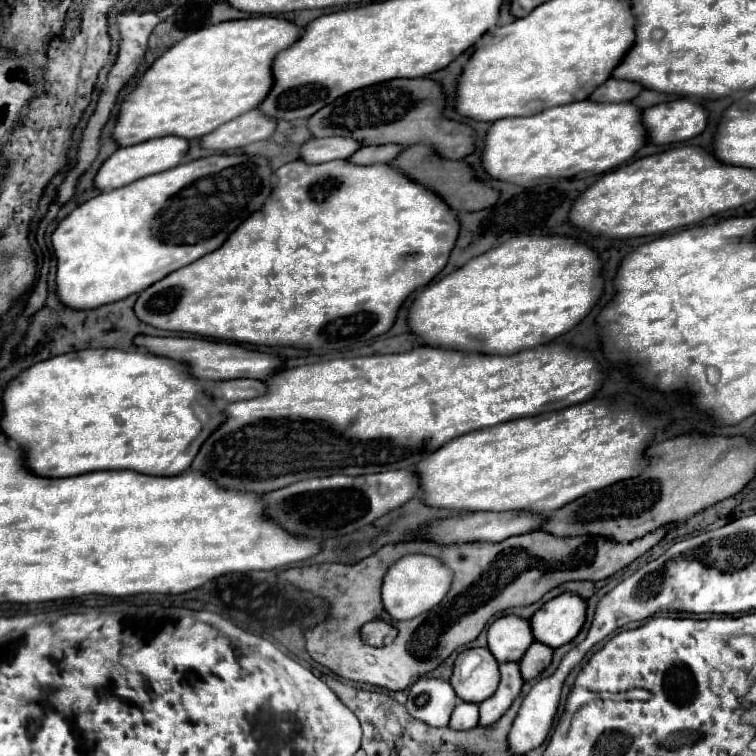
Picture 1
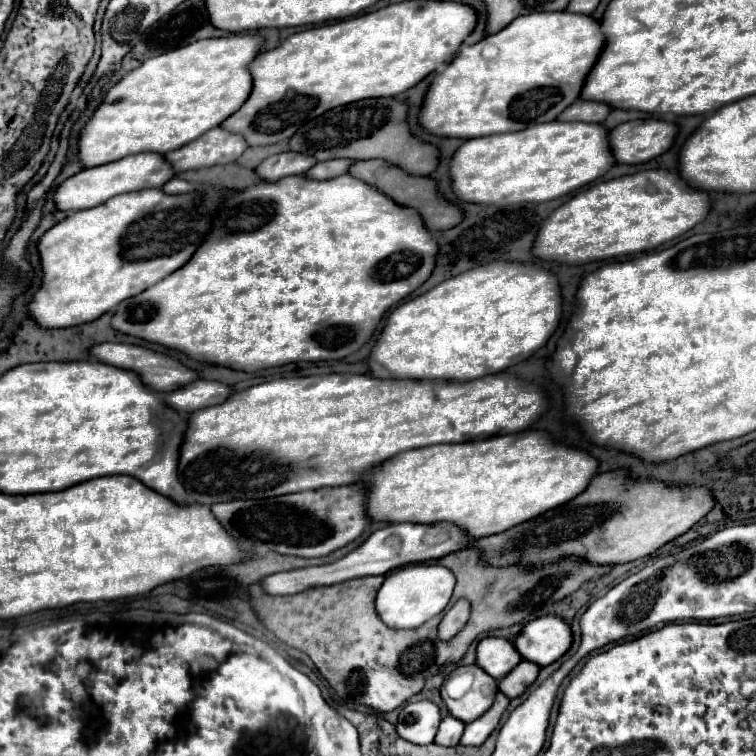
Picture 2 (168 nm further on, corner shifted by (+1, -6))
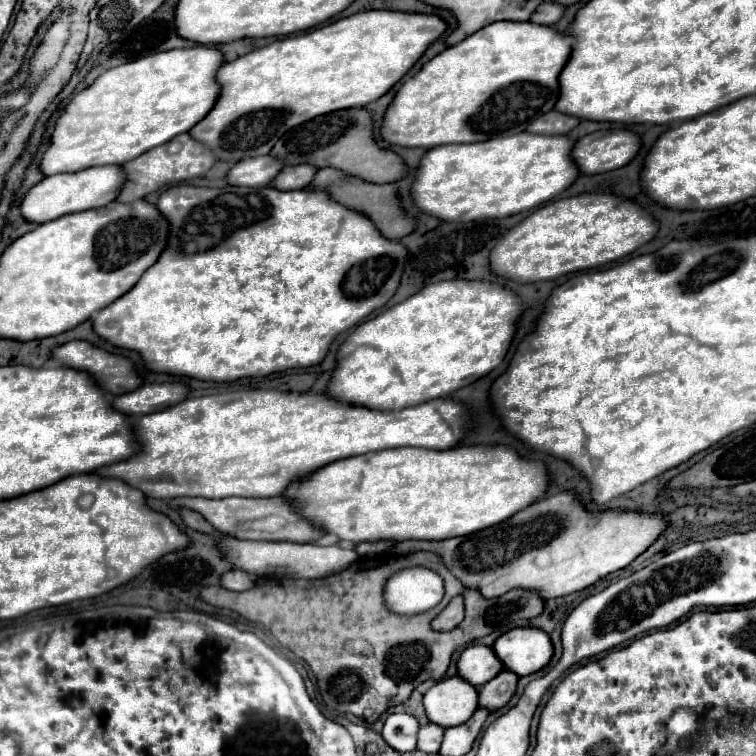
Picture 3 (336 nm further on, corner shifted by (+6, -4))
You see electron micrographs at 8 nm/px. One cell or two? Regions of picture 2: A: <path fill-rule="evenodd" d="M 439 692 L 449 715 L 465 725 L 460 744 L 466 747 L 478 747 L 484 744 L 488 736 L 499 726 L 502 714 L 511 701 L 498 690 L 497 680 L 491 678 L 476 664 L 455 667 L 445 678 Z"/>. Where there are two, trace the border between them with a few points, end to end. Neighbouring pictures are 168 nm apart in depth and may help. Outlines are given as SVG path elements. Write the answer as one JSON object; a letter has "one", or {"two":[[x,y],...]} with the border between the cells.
{"A":{"two":[[498,690],[492,703],[478,717],[465,725]]}}

